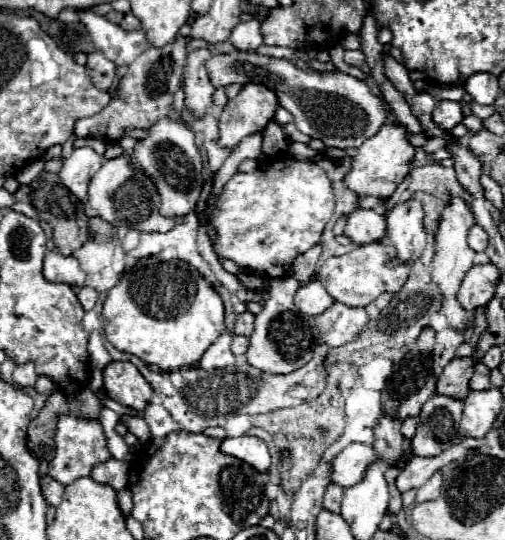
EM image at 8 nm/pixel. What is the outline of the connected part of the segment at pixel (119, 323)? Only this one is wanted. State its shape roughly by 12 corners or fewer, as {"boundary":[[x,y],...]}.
{"boundary":[[140,260],[108,292],[106,338],[160,370],[226,332],[184,262]]}

